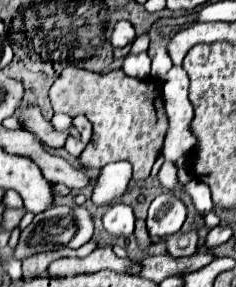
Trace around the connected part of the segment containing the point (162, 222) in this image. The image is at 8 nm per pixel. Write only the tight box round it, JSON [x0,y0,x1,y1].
[146,192,186,236]

